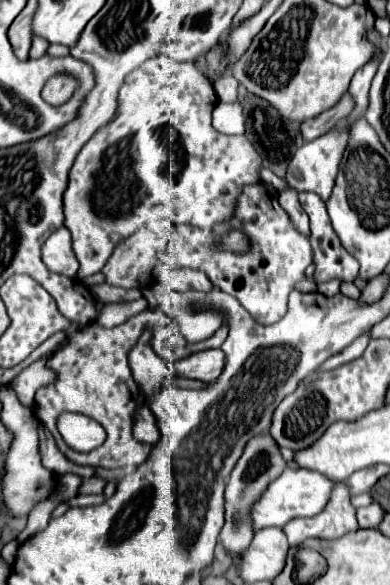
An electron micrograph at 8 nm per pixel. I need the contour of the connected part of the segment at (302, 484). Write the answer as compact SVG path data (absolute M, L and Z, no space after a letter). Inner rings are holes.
M286 468L282 472L282 476L278 476L278 480L274 480L266 488L266 492L258 498L258 504L254 504L254 512L250 512L254 532L258 532L262 528L270 528L270 526L282 528L292 518L318 514L326 506L330 490L332 490L332 482L328 478L324 478L322 474L310 472L310 470L302 470L302 468L298 468L298 470Z

